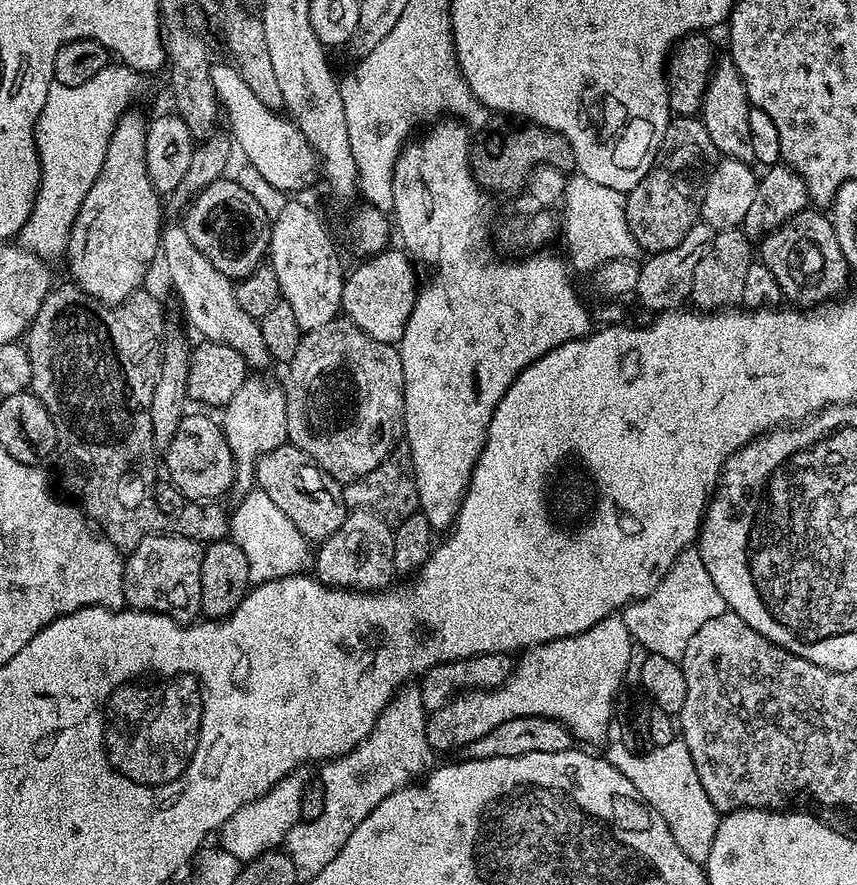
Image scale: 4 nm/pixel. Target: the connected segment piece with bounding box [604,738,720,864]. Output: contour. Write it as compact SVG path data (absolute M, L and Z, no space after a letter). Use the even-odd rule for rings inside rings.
M677 738L666 746L653 747L644 753L632 752L622 742L614 740L607 750L604 750L604 757L619 773L634 783L634 788L652 809L658 810L658 814L662 815L663 821L670 827L674 840L687 857L701 864L707 863L720 821L720 814L713 803L709 802L708 808L668 808L668 804L660 808L660 804L656 804L656 792L652 792L652 788L664 788L664 792L668 792L672 784L696 784L696 788L701 788L700 792L704 791L684 740ZM648 784L652 784L652 788L648 788Z

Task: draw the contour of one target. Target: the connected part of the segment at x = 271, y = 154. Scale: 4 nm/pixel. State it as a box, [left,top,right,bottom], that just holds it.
[211,63,318,194]

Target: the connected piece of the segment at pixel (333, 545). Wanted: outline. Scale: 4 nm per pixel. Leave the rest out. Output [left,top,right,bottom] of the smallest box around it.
[314,510,397,592]

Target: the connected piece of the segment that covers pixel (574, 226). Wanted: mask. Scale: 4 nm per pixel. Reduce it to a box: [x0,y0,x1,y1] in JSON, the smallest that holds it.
[562,174,642,273]

